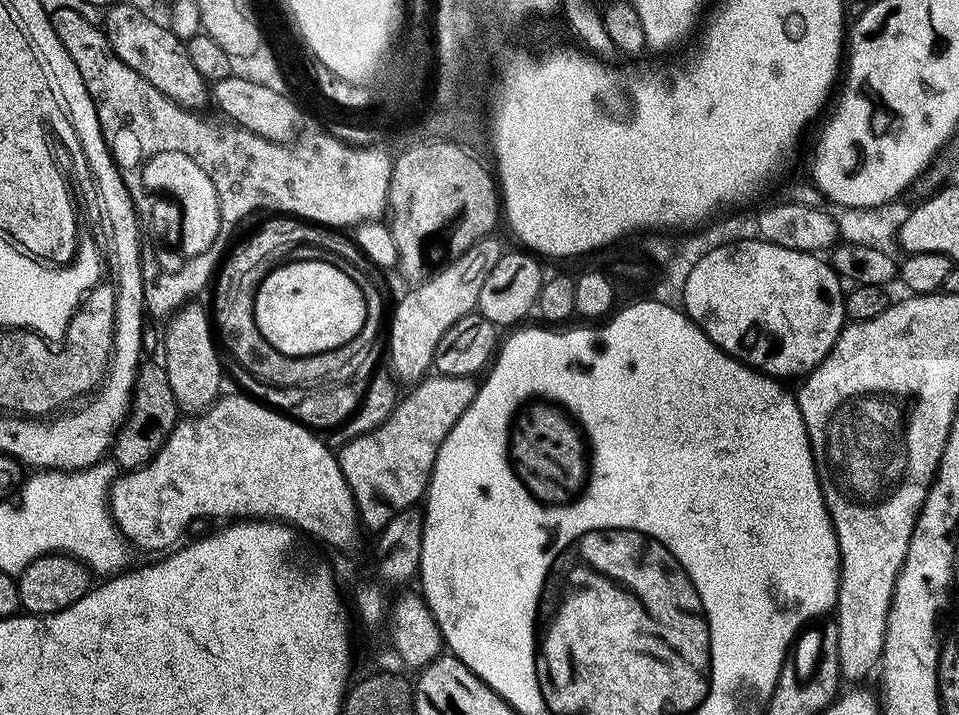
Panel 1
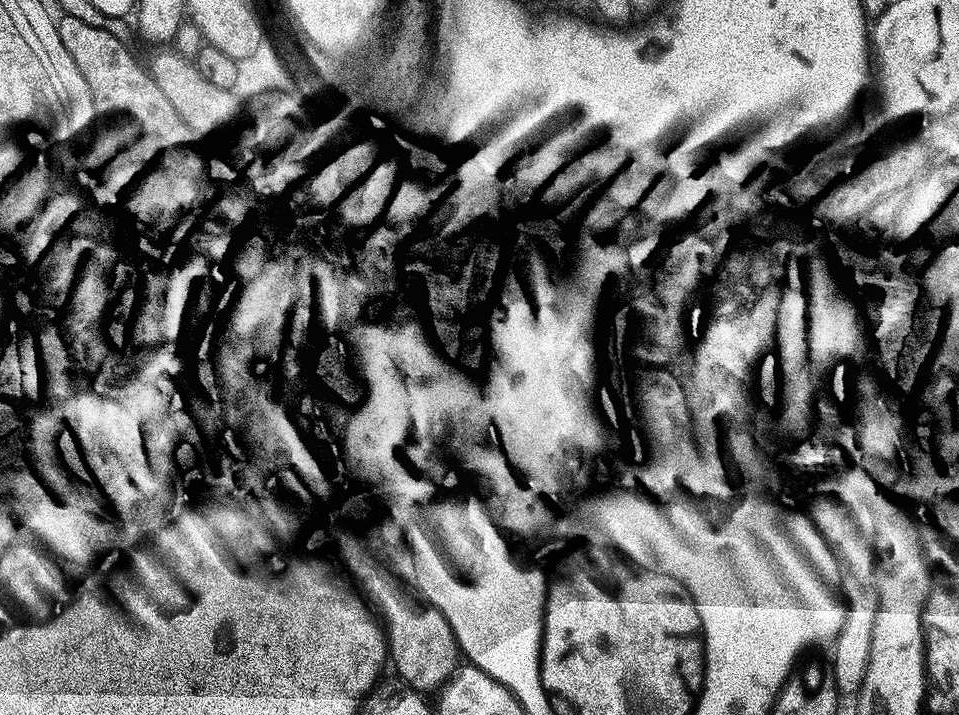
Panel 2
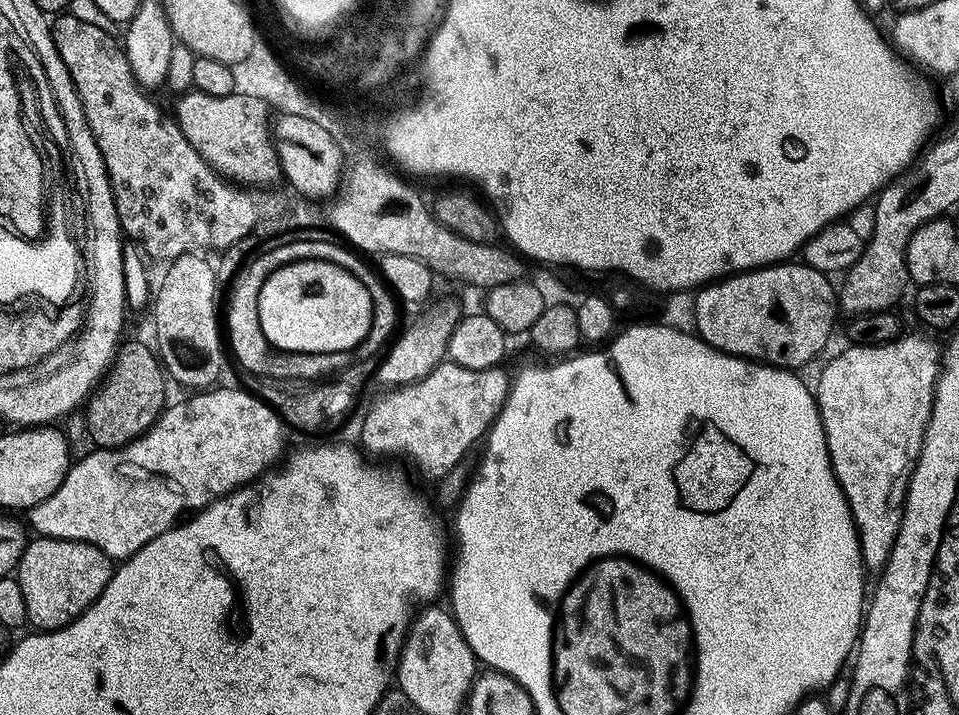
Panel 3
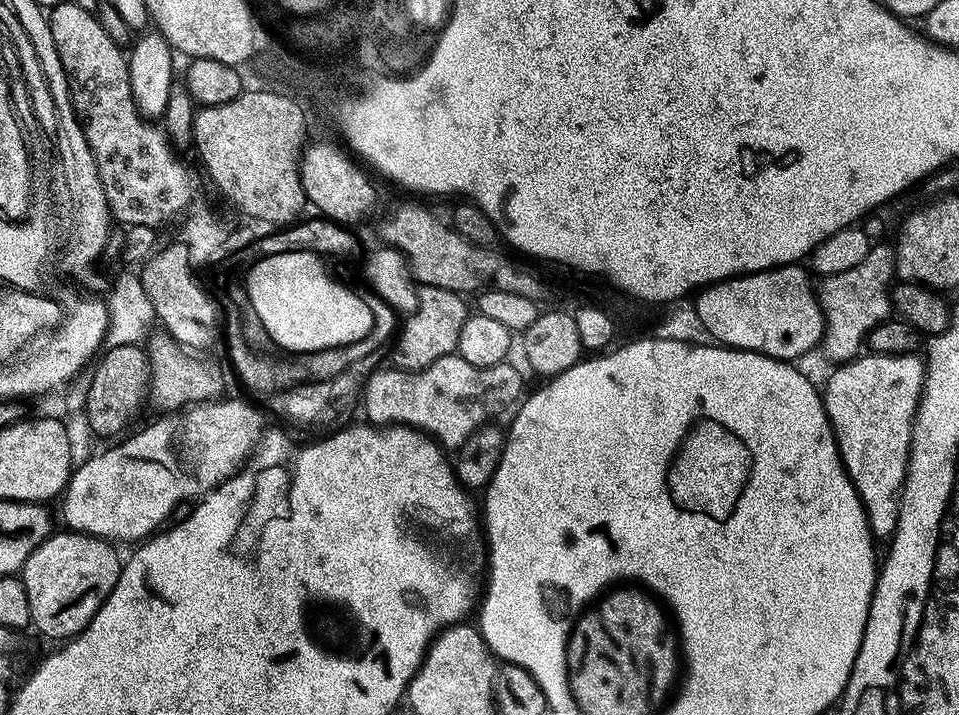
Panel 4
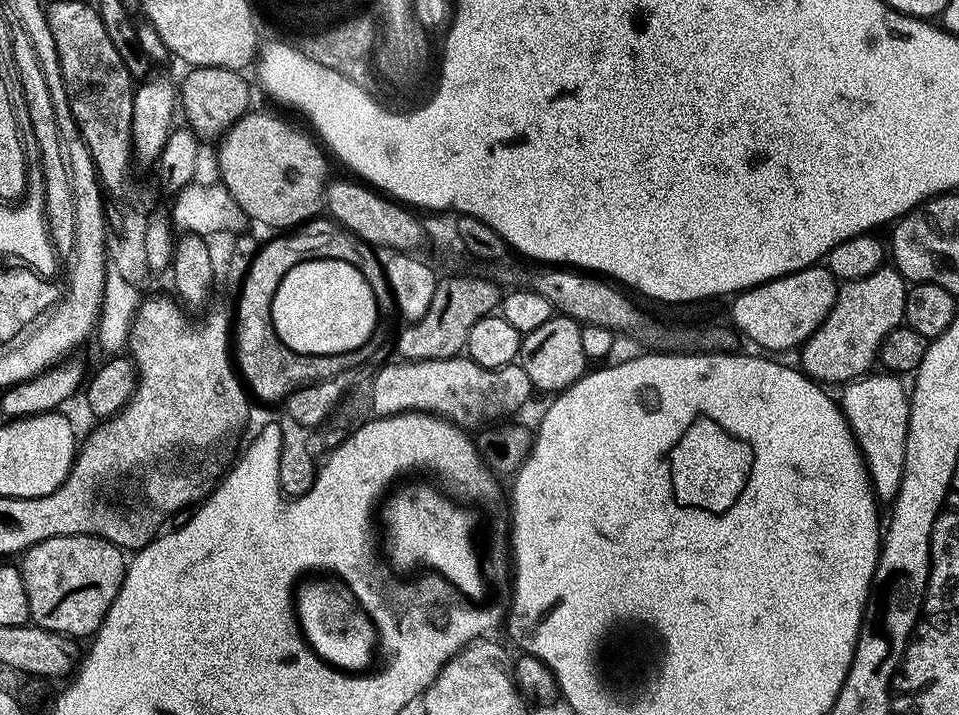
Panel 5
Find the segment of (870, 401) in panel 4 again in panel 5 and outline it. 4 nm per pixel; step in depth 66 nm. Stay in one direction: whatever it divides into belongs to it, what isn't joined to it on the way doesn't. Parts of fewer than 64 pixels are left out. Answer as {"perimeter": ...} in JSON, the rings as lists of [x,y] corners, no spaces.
{"perimeter":[[[880,374],[884,376],[865,375],[863,378],[853,380],[843,389],[844,400],[842,399],[842,411],[848,425],[852,427],[852,434],[856,438],[856,443],[860,446],[860,454],[864,457],[865,465],[868,469],[869,477],[875,495],[881,501],[895,501],[902,474],[904,473],[904,459],[906,458],[906,434],[908,433],[908,402],[909,393],[899,384],[897,377],[892,374]]]}

